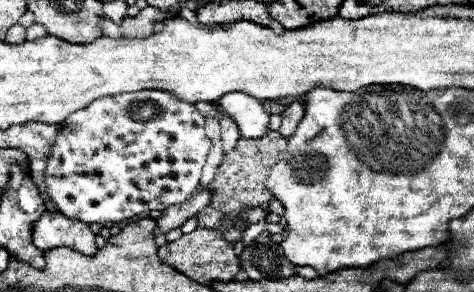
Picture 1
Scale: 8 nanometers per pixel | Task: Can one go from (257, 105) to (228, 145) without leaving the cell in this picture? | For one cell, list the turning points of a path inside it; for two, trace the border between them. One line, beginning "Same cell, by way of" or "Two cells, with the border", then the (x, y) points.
Two cells, with the border (224, 115), (231, 117), (231, 120), (235, 121), (235, 124), (238, 126), (239, 129), (240, 137)

